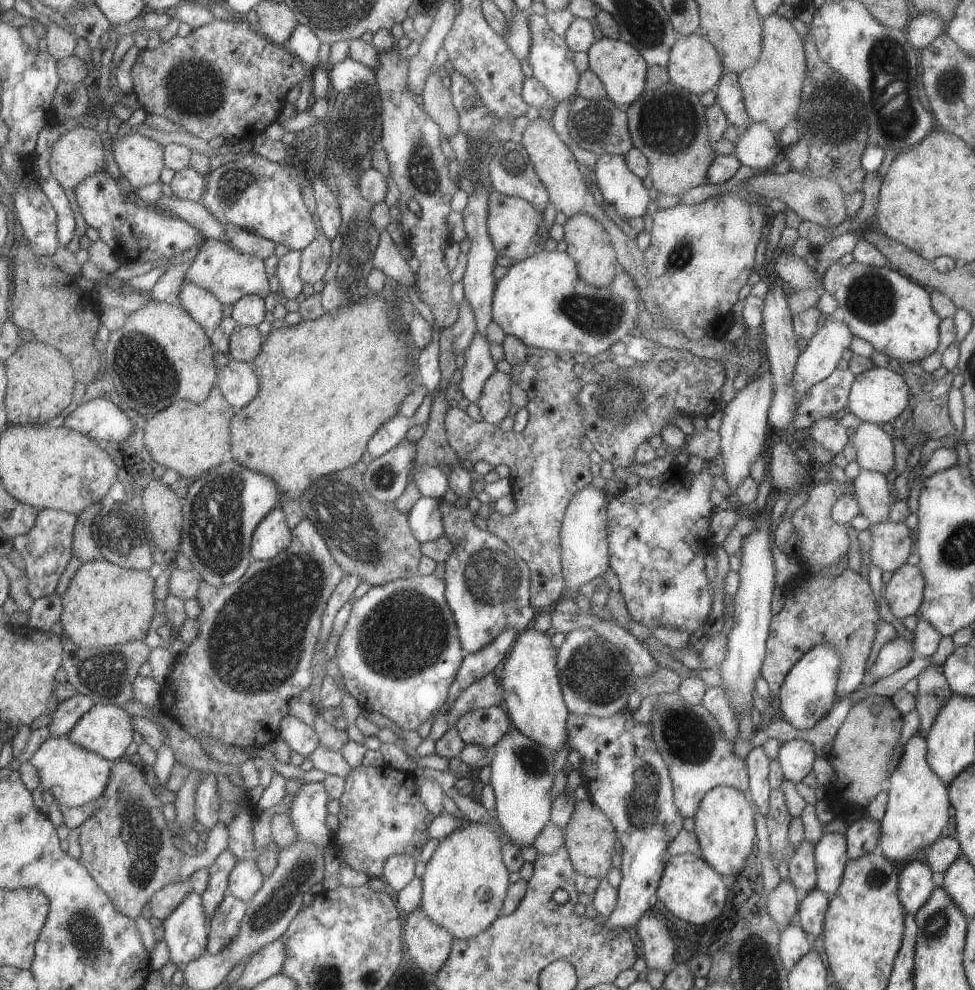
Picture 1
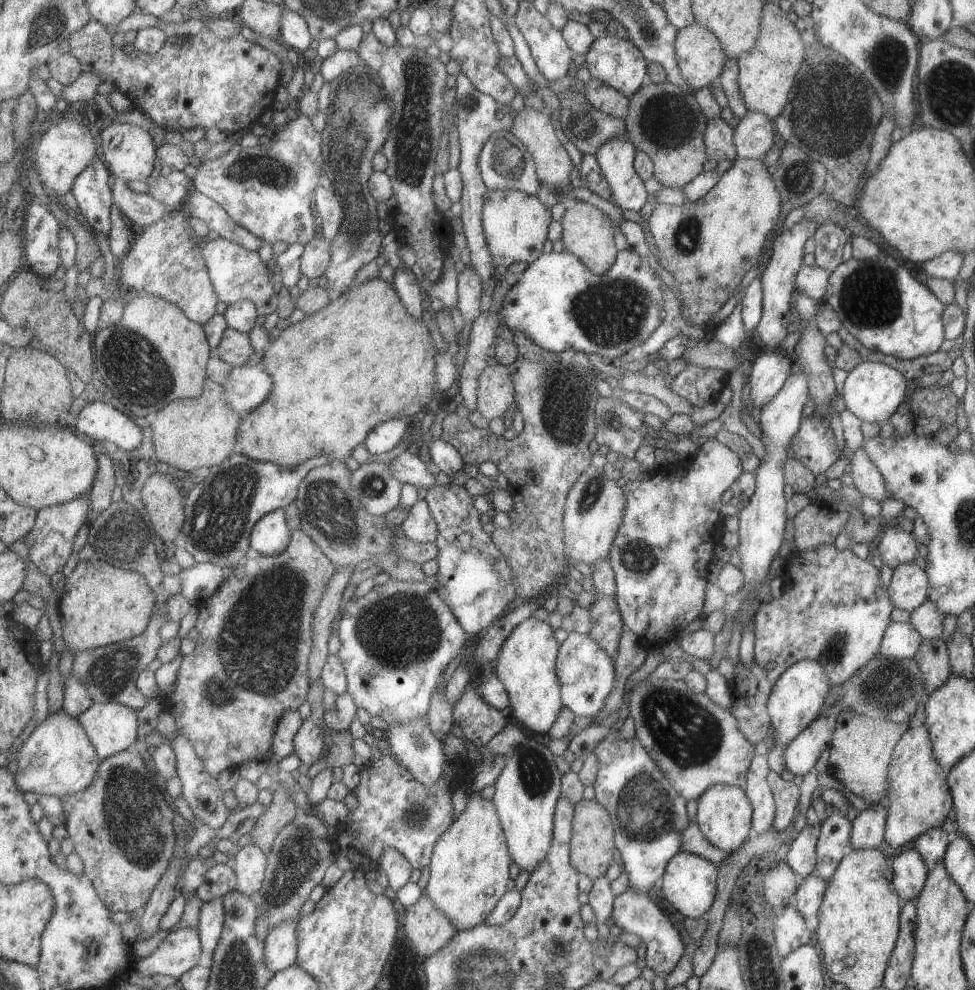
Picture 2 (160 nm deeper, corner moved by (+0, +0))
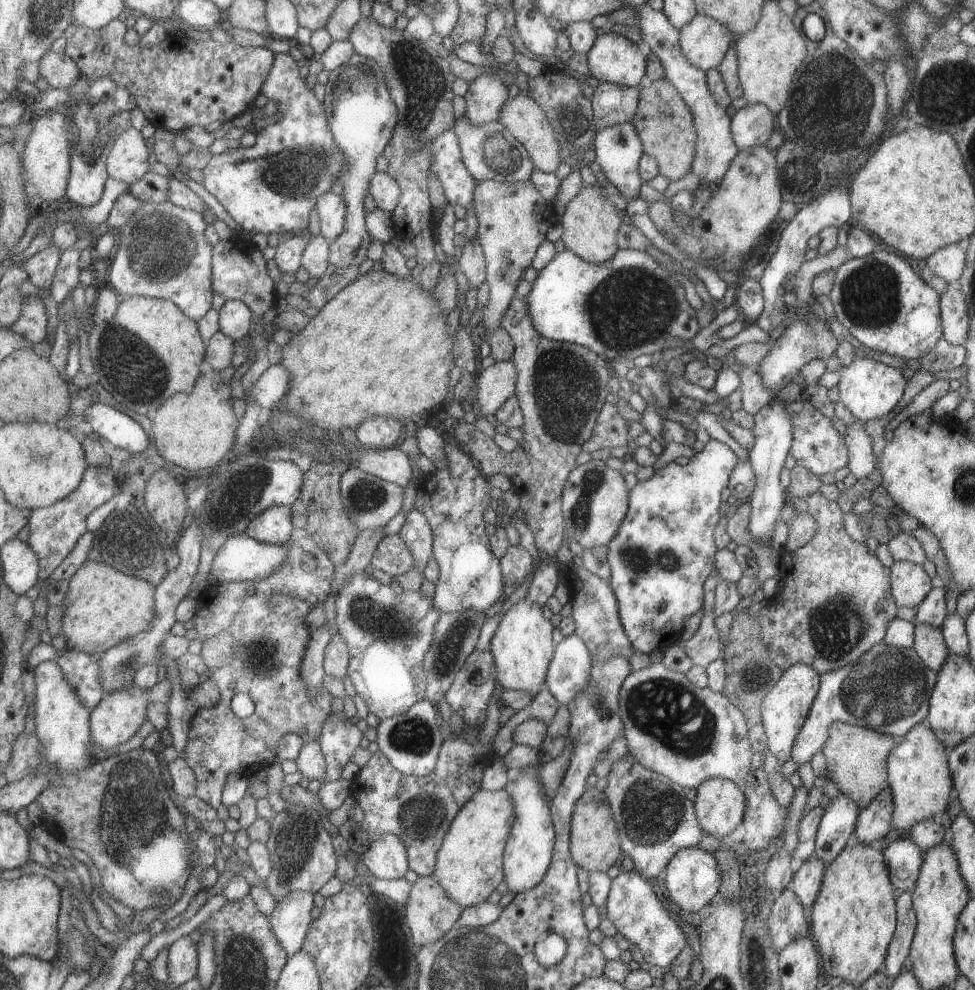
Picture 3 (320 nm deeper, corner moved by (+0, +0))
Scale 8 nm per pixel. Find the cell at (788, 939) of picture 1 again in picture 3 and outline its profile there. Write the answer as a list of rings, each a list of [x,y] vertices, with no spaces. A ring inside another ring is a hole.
[[[790,888],[773,895],[771,902],[768,932],[777,952],[793,940],[809,936],[809,926],[803,916],[801,902]]]

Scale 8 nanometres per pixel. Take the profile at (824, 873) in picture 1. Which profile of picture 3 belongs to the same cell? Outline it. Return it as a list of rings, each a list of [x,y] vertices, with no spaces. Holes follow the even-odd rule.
[[[844,795],[831,799],[823,809],[813,854],[825,866],[831,864],[846,846],[847,839],[854,832],[859,812],[855,802]]]

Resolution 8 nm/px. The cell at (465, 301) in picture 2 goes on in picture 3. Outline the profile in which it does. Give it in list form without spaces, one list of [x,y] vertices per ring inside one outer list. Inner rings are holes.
[[[476,238],[466,240],[457,260],[457,269],[465,276],[467,291],[477,290],[485,281],[486,268],[481,246]]]

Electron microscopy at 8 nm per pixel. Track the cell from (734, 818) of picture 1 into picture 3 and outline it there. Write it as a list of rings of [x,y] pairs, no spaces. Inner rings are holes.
[[[712,777],[699,784],[694,814],[703,832],[726,839],[742,823],[745,798],[731,780]]]

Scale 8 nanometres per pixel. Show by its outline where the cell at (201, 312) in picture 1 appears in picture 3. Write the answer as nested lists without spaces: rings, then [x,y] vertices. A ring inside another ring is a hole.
[[[163,202],[145,203],[143,208],[129,218],[127,225],[117,232],[120,247],[111,263],[108,285],[124,296],[156,297],[175,302],[187,317],[202,321],[213,308],[214,290],[214,246],[207,240],[206,231],[210,228],[204,214]]]

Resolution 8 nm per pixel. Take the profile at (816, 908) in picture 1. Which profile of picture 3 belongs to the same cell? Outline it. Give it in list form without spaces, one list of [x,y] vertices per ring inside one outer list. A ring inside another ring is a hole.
[[[810,855],[794,872],[789,888],[802,906],[812,906],[821,885],[825,865]]]

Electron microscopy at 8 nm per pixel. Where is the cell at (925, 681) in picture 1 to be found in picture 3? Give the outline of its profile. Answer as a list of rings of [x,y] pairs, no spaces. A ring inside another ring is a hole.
[[[914,624],[914,626],[915,634],[912,650],[920,657],[926,668],[937,674],[948,654],[941,630],[927,626],[927,624]]]

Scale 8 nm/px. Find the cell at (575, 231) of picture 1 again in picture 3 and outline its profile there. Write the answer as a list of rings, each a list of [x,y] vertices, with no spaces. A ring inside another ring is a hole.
[[[598,185],[581,186],[574,198],[571,198],[565,206],[561,225],[563,234],[560,237],[566,250],[575,254],[581,260],[589,264],[601,264],[615,255],[616,234],[622,218],[612,202],[605,195],[605,190]]]

